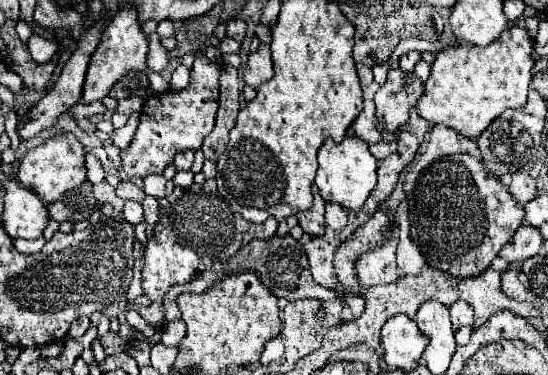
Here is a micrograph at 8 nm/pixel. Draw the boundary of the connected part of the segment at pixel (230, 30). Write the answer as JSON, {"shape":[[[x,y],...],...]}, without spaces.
{"shape":[[[232,19],[226,25],[226,33],[228,33],[228,37],[236,39],[238,43],[242,43],[244,41],[244,35],[246,35],[246,23],[242,19]]]}

